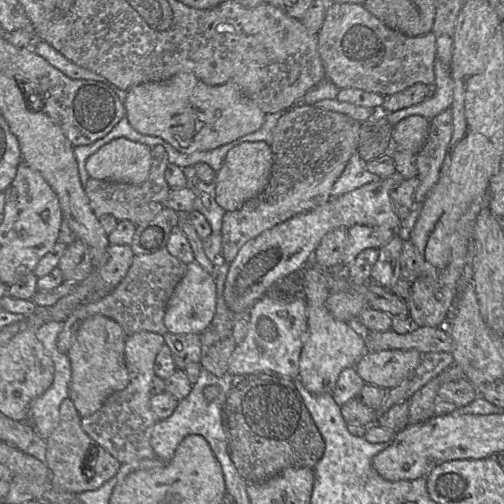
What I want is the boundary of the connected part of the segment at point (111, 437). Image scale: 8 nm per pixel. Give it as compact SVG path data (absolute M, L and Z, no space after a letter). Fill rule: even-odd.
M141 331L127 336L124 356L129 374L128 385L112 393L94 414L81 418L83 431L120 464L154 457L150 438L158 420L150 408L150 385L155 376L155 358L163 344L164 336L154 332Z

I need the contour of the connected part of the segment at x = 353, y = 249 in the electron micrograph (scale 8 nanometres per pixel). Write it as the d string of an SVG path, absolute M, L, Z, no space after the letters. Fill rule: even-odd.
M354 225L348 228L341 265L349 267L363 250L380 249L387 245L396 234L397 231L391 228L378 226Z

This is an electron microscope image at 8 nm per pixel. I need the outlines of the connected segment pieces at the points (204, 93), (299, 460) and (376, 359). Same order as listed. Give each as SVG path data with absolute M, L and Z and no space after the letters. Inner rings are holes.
M179 72L164 81L136 85L127 93L123 104L131 127L143 135L165 140L182 154L212 150L255 132L266 116L236 83L210 86L191 72Z
M254 373L229 391L223 409L229 452L247 483L264 482L288 468L311 468L322 458L325 443L293 380Z
M415 349L365 352L355 369L366 384L390 390L417 368L421 358L422 353Z

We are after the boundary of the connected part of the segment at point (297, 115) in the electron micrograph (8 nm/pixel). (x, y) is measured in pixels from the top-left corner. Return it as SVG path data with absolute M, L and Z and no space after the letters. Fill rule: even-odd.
M301 105L289 108L273 128L273 164L267 186L239 209L224 214L221 257L229 264L249 240L329 201L335 181L357 151L361 122L335 111Z

